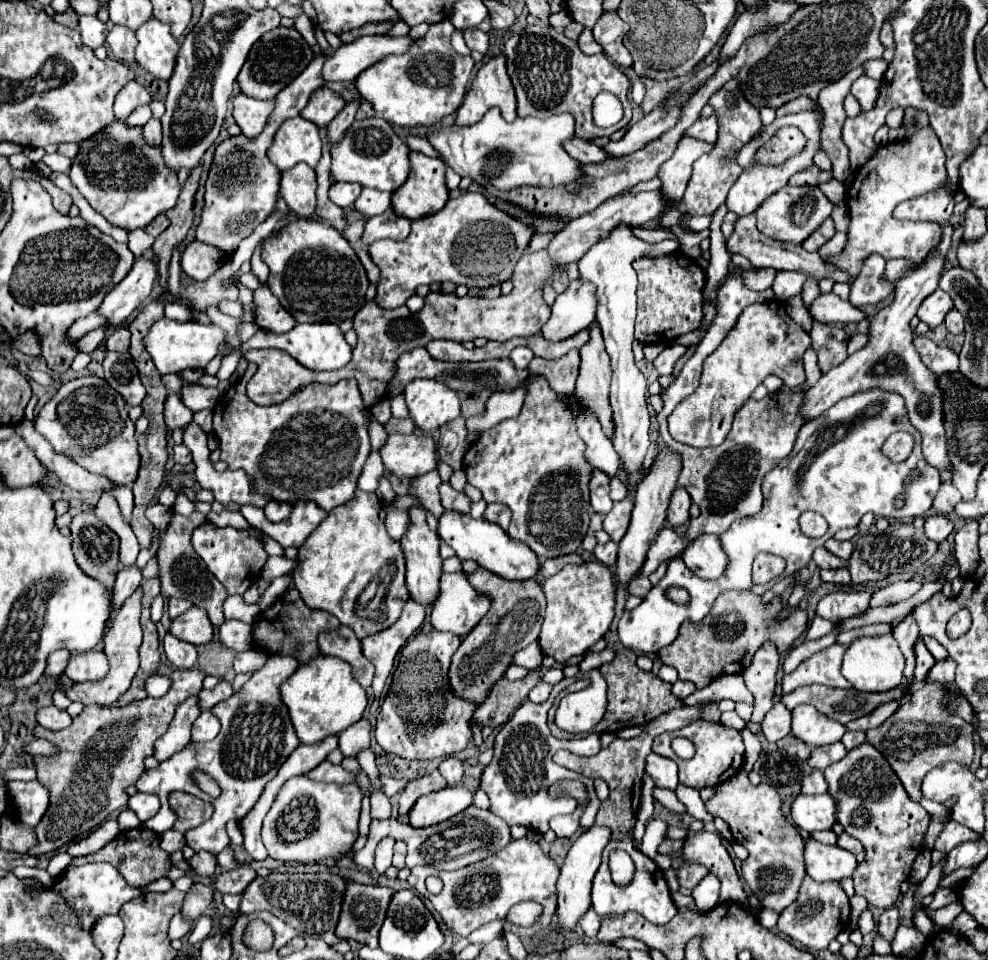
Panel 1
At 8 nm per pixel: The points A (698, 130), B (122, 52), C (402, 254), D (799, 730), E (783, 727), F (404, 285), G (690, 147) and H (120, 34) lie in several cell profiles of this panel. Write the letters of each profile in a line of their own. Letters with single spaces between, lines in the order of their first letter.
A
B H
C F
D
E
G

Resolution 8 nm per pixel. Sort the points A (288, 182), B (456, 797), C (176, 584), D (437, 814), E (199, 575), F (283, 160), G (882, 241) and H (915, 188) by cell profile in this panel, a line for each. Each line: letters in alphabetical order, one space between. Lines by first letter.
A
B D
C E
F
G H

